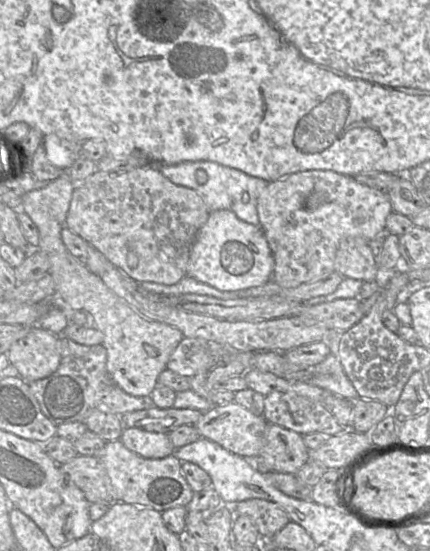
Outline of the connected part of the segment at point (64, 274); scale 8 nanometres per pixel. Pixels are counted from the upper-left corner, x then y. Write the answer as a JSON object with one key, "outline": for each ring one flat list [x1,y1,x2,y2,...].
{"outline":[[65,172,46,186,26,193,20,208,38,228,37,249,48,256,49,274,54,280,56,295,73,310,87,312,91,324,103,333,102,345,107,351,106,365,112,380,132,396,150,396,158,385,159,374,166,368,170,355,184,335,176,327,141,316,66,249,61,240,61,229,65,226,75,185]]}

